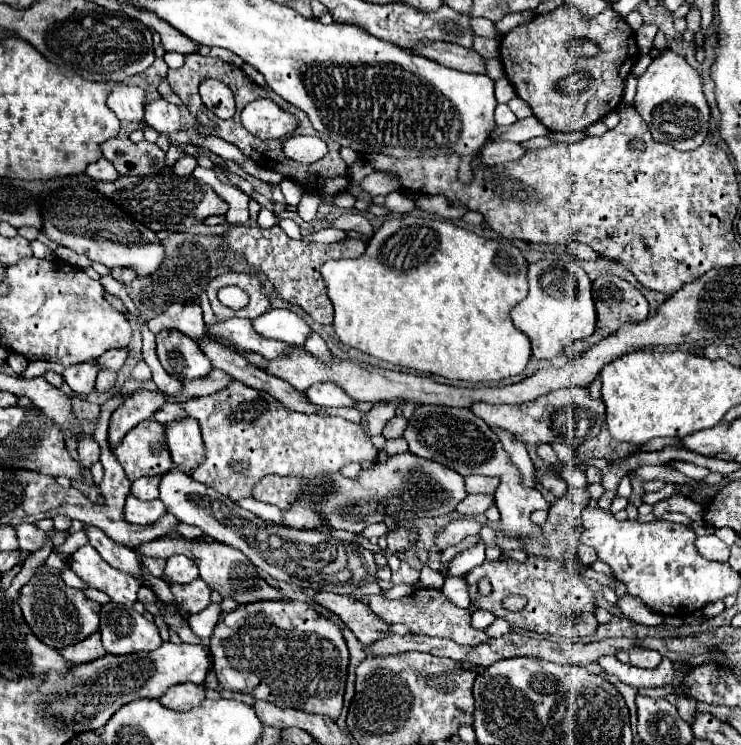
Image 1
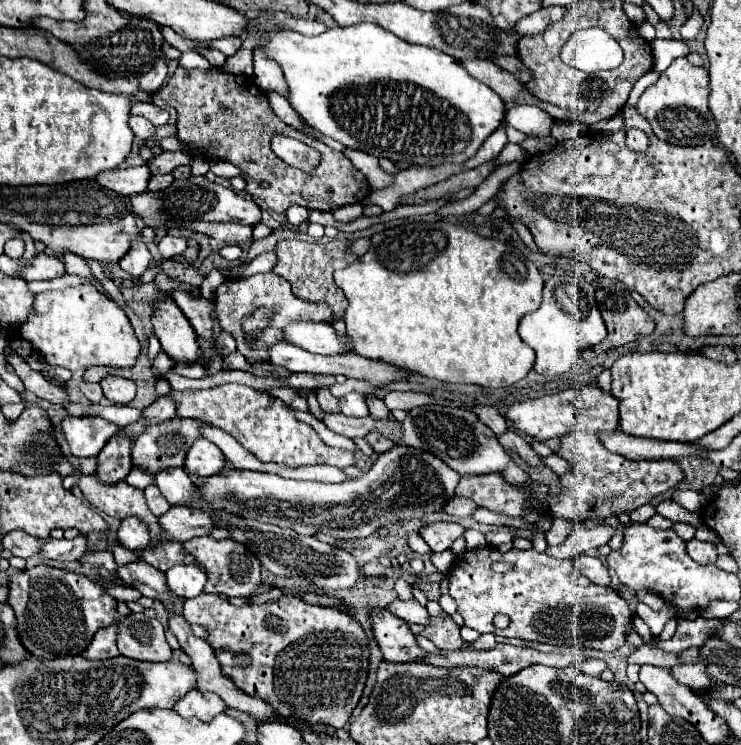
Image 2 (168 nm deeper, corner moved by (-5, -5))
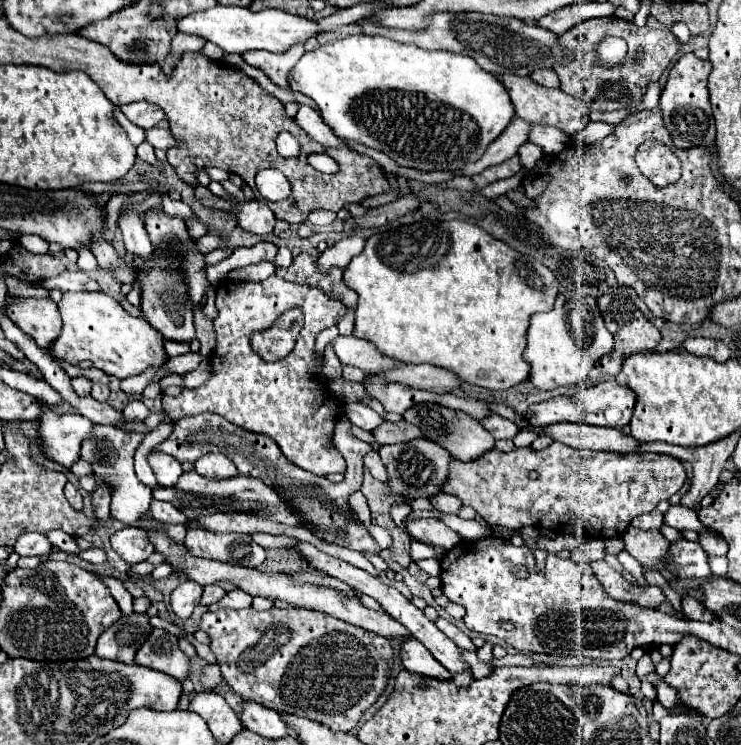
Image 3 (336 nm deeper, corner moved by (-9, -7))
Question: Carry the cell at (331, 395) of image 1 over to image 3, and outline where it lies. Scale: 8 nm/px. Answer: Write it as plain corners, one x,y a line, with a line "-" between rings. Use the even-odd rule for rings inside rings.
347,403
345,405
345,415
349,417
349,421
365,431
375,431
381,423
383,423
383,417
377,415
373,409
361,405
361,403

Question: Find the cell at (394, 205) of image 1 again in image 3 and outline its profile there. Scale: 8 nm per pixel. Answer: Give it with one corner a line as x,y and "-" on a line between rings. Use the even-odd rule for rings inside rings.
525,143
519,151
519,157
521,157
521,165
531,171
535,167
535,163
543,157
543,151
535,143

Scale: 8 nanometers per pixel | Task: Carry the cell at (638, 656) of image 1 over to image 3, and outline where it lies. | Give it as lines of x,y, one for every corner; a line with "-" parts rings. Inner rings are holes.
661,679
659,683
655,683
655,687
657,687
657,693
659,693
659,703
663,705
663,707
667,707
667,709
671,709
675,703
679,703
679,699
677,699
677,695
673,695
673,691
671,691
671,687

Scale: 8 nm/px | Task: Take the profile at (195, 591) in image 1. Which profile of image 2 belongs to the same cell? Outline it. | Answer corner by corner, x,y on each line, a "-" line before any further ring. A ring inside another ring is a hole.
201,593
193,599
185,599
183,617
189,623
197,623
207,629
207,641
215,649
223,673
235,683
235,687
251,697
267,701
277,715
309,721
311,725
323,723
343,729
351,717
351,711
357,707
369,667
367,635
339,609
309,605
293,595
281,595
277,601
265,605
235,607
219,595

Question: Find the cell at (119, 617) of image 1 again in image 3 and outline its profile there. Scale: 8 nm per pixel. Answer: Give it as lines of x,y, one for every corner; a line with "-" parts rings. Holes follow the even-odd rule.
153,629
141,651
137,651
135,663
161,671
177,681
185,681
191,669
191,659
179,649
177,637
163,629

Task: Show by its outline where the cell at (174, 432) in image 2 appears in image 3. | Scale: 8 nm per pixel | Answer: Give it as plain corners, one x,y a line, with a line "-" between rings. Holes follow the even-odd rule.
201,413
201,415
179,419
173,427
173,437
169,441
161,443
155,451
173,455
181,463
183,461
193,463
199,457
203,457
205,453
223,453
237,465
239,475
257,477
271,489
275,489
275,491
279,489
277,493
281,495
281,499
285,499
289,503
289,507
293,511
297,511
297,515
303,521
303,527
309,529
317,539
339,545
339,547
347,547
351,551
379,555
381,549
375,543
375,539
371,537
371,533
365,529
365,525
349,515
349,495
353,491
361,489
363,455
367,451
371,451
371,447
367,443
353,437
350,430
351,424
349,420
337,421
334,430
333,444
344,457
347,465
345,479
341,483
331,483
325,477
317,477
309,471
301,471
299,467
289,463
289,459
285,459
285,455
281,455
281,449
277,447
277,443
273,443
273,439
269,439
261,433
245,431
243,427
237,427
215,413

